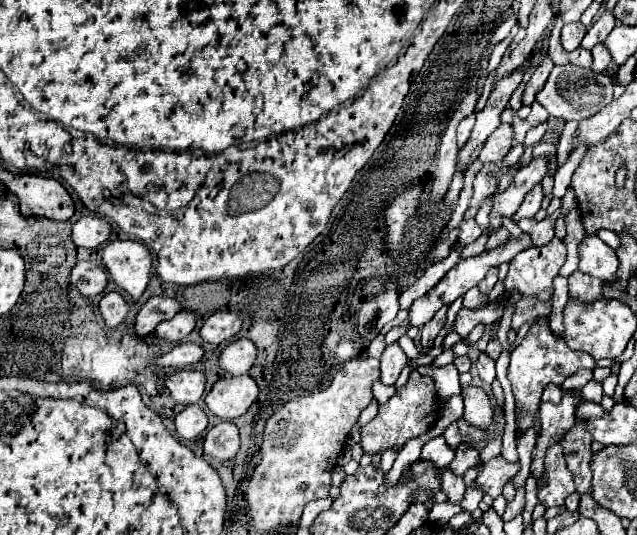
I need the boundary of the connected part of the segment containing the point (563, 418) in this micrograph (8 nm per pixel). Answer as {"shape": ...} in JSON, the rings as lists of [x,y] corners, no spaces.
{"shape":[[[563,389],[563,397],[559,403],[541,403],[541,435],[537,439],[533,451],[531,473],[539,479],[543,475],[543,455],[547,447],[557,443],[563,433],[567,433],[575,425],[575,405],[579,403],[579,395],[575,389]]]}

